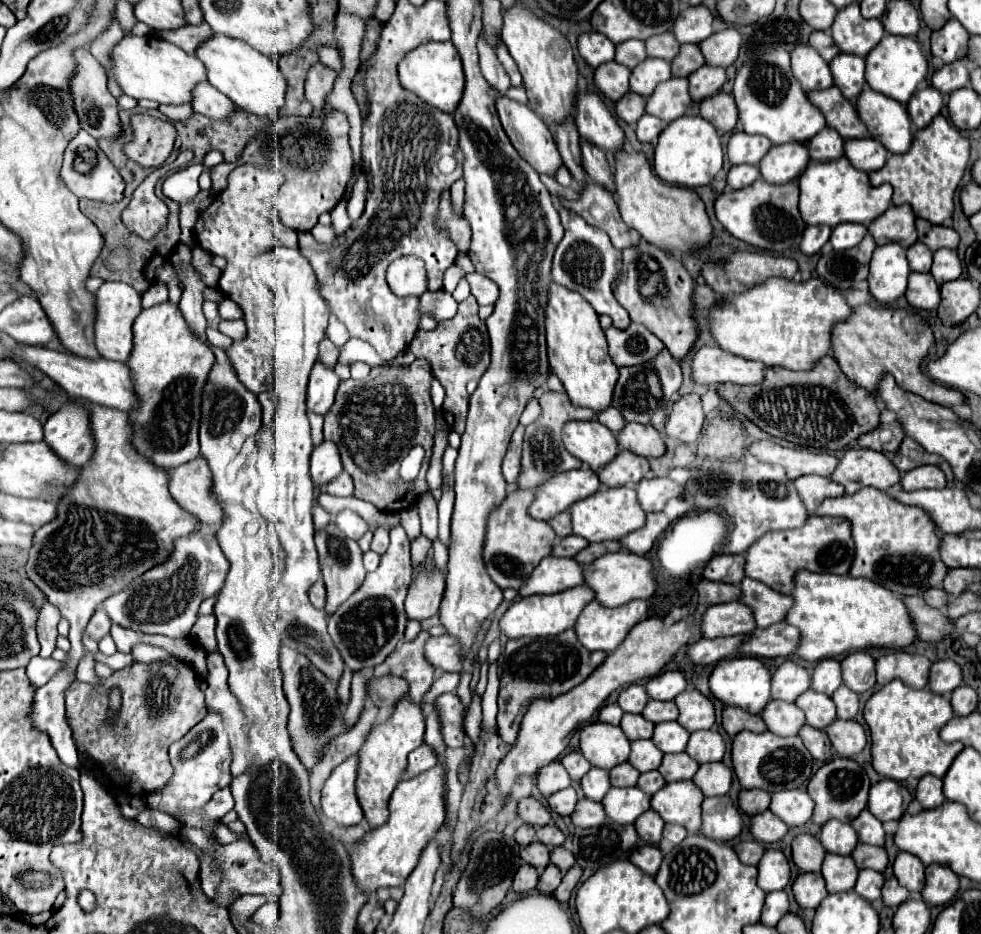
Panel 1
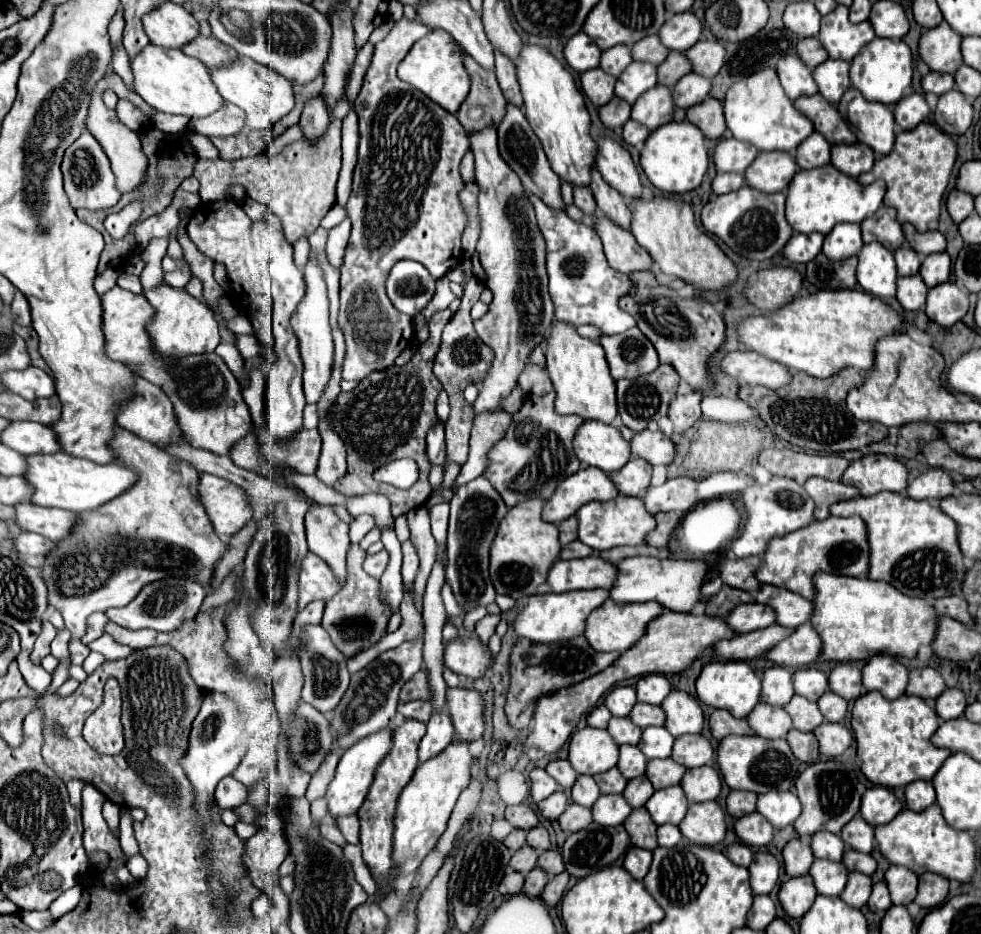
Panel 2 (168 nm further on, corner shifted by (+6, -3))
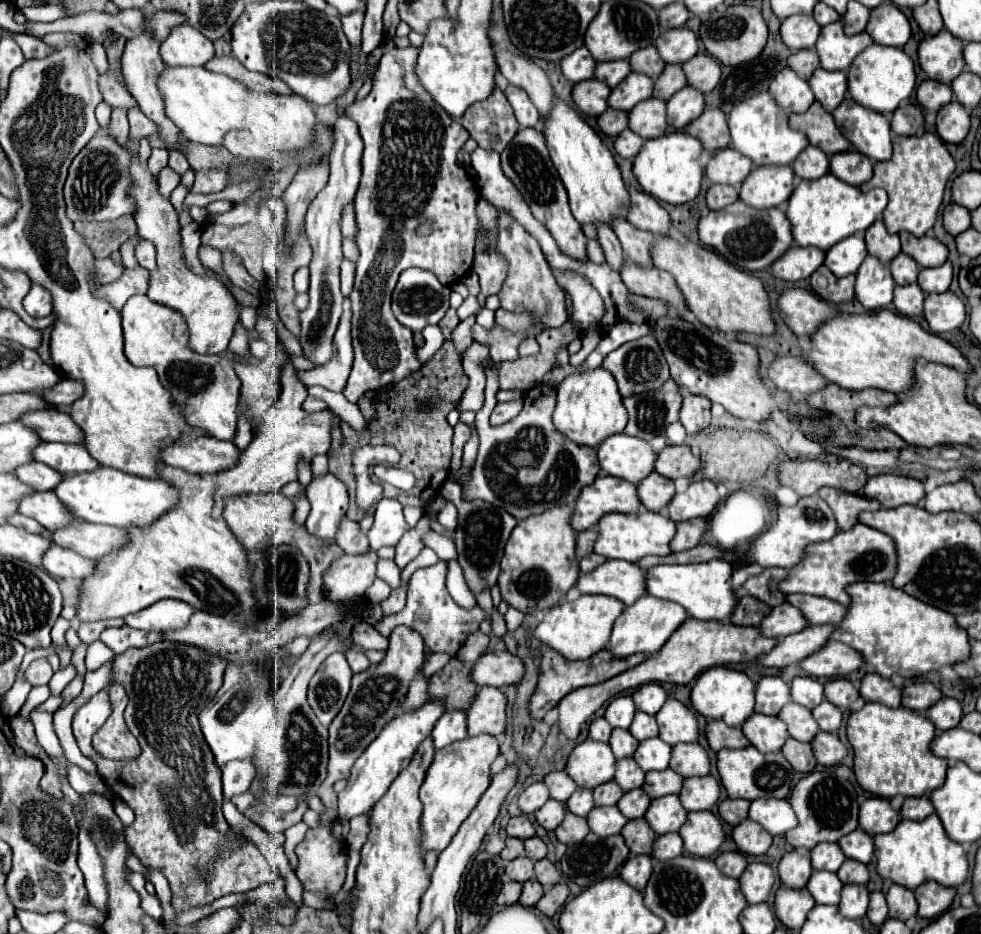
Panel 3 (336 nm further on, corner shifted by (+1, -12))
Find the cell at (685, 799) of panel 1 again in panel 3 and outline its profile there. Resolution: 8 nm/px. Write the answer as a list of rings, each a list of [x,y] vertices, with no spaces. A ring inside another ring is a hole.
[[[672,794],[654,798],[644,818],[652,824],[652,830],[656,834],[666,834],[666,832],[678,832],[686,822],[686,816],[688,812],[684,810],[680,798]]]

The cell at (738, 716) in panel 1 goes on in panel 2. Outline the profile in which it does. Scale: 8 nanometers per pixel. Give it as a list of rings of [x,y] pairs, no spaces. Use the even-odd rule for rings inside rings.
[[[717,709],[711,713],[709,727],[711,727],[711,735],[717,741],[727,737],[727,735],[755,735],[753,729],[749,727],[747,719],[737,719],[725,709]]]

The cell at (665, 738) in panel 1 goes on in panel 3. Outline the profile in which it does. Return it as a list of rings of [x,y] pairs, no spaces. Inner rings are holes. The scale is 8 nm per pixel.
[[[648,738],[648,740],[640,742],[638,750],[634,752],[634,760],[638,762],[638,766],[644,772],[664,770],[664,768],[668,768],[670,754],[672,754],[672,746],[668,746],[660,738]]]

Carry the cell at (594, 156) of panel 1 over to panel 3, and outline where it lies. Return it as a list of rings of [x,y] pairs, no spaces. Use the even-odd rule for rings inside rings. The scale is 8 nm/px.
[[[614,218],[612,230],[616,232],[616,236],[624,248],[624,256],[628,260],[634,260],[636,264],[642,264],[642,266],[652,266],[652,260],[650,260],[650,244],[654,242],[652,232],[634,228],[624,218]]]

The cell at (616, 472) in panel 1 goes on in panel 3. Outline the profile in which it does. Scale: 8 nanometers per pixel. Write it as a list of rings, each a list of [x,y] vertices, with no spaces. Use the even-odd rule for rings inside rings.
[[[650,472],[640,484],[636,484],[636,492],[646,510],[660,512],[670,502],[670,496],[674,496],[674,482],[658,472]]]

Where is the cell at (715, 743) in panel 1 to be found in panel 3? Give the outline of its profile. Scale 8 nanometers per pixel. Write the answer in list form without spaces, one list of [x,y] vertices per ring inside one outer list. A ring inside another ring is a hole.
[[[698,742],[676,744],[672,748],[670,768],[674,772],[678,772],[680,776],[684,776],[684,778],[706,776],[710,772],[710,758],[708,758],[706,750]]]

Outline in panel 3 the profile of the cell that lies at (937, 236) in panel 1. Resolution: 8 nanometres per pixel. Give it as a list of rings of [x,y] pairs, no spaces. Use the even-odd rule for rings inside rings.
[[[900,232],[898,234],[902,240],[902,252],[912,256],[920,268],[934,268],[934,266],[942,266],[948,258],[948,248],[930,236],[922,236],[916,238],[910,232]]]

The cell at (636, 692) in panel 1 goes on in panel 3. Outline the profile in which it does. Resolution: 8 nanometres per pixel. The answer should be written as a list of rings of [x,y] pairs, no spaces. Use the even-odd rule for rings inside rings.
[[[616,696],[608,708],[606,708],[606,714],[604,718],[614,726],[614,728],[628,728],[634,720],[634,714],[636,714],[636,706],[634,706],[634,700],[630,696]]]

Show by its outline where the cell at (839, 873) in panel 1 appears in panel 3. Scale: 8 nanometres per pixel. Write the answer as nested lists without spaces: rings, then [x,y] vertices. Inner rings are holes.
[[[814,870],[806,888],[814,896],[816,904],[838,904],[842,886],[844,884],[840,882],[840,878],[834,872]]]

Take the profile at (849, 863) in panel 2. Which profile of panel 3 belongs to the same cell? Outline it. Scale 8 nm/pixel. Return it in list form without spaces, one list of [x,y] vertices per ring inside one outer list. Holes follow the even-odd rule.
[[[846,860],[842,868],[838,870],[838,878],[844,884],[866,884],[870,880],[870,874],[868,874],[866,864],[856,862],[856,860]]]

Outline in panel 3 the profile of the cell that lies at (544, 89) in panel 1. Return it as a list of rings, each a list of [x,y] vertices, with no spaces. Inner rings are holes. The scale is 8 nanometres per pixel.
[[[558,98],[554,100],[550,114],[544,118],[542,134],[550,150],[554,168],[558,170],[564,188],[568,190],[572,214],[580,224],[610,224],[614,216],[626,216],[626,208],[622,206],[628,204],[628,192],[614,162],[614,156],[604,146],[600,136],[582,120],[582,116],[570,104]]]

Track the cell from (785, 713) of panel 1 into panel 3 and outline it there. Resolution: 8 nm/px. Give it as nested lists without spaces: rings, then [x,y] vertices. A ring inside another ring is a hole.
[[[754,714],[750,720],[746,720],[746,724],[742,724],[742,730],[746,732],[750,744],[760,752],[782,750],[784,742],[790,738],[786,724],[778,716]]]

